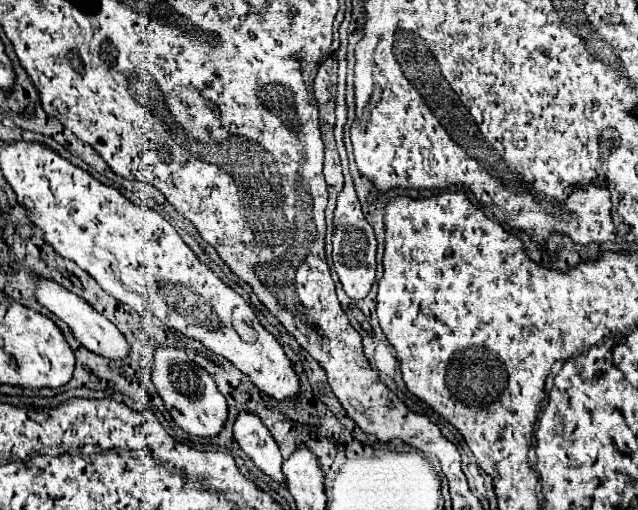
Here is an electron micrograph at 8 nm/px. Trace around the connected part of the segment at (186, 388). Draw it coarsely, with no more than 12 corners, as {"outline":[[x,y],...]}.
{"outline":[[156,346],[152,382],[172,420],[216,436],[226,398],[182,348]]}

